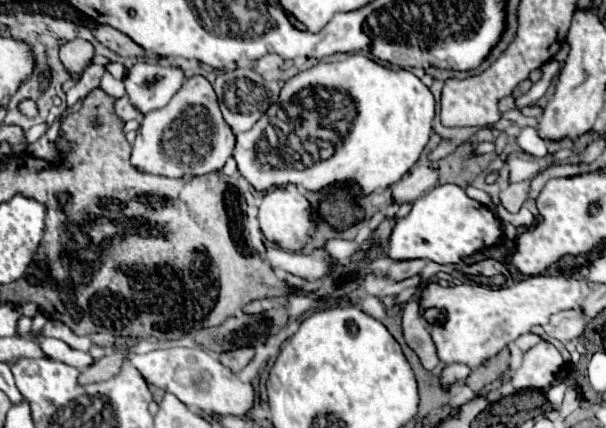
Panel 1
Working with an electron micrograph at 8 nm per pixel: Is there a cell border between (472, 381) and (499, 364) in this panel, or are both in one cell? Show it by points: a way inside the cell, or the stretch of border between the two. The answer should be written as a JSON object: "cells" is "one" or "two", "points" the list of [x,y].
{"cells":"one","points":[[485,374]]}

